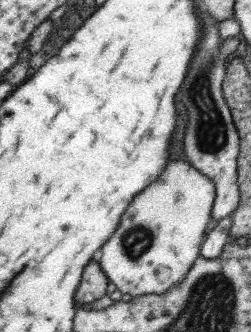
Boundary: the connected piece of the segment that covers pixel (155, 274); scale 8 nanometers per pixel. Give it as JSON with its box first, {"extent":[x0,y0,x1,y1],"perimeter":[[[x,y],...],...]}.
{"extent":[100,161,214,297],"perimeter":[[[170,161],[161,177],[133,198],[118,231],[100,251],[100,265],[116,289],[133,297],[162,295],[169,287],[176,286],[192,269],[193,261],[200,253],[200,244],[206,235],[208,219],[211,218],[214,195],[214,184],[190,163]]]}

